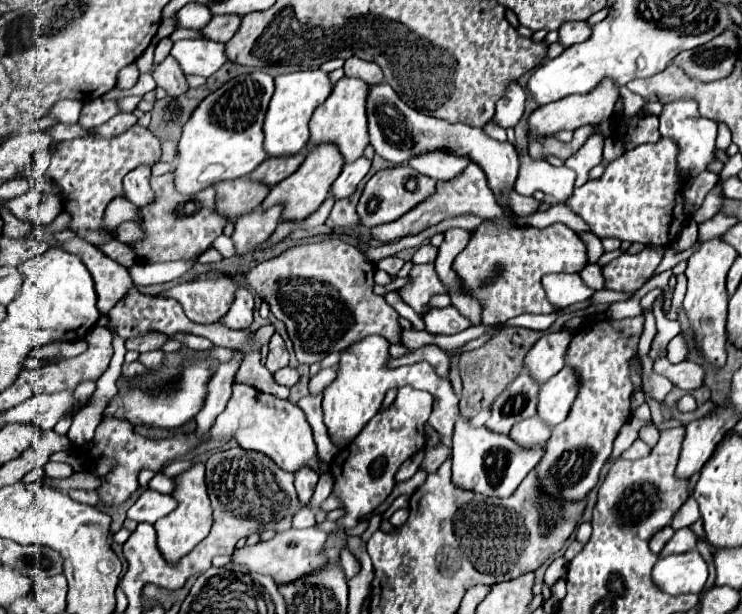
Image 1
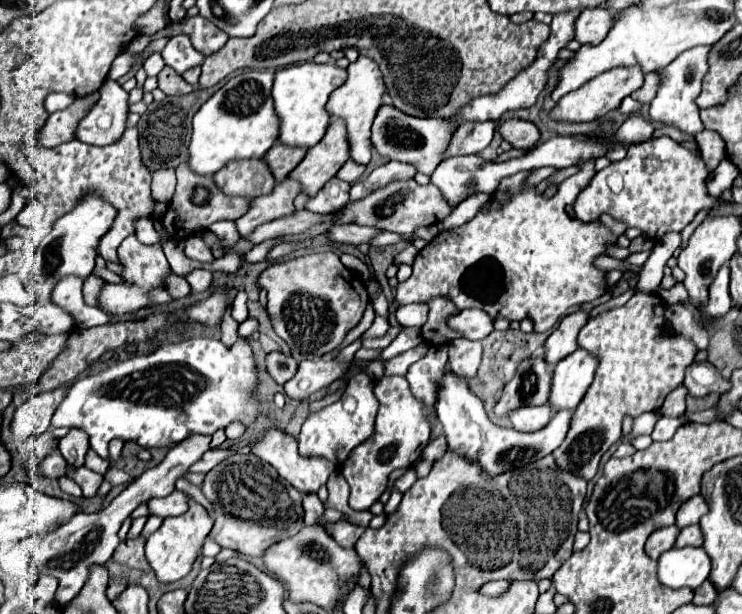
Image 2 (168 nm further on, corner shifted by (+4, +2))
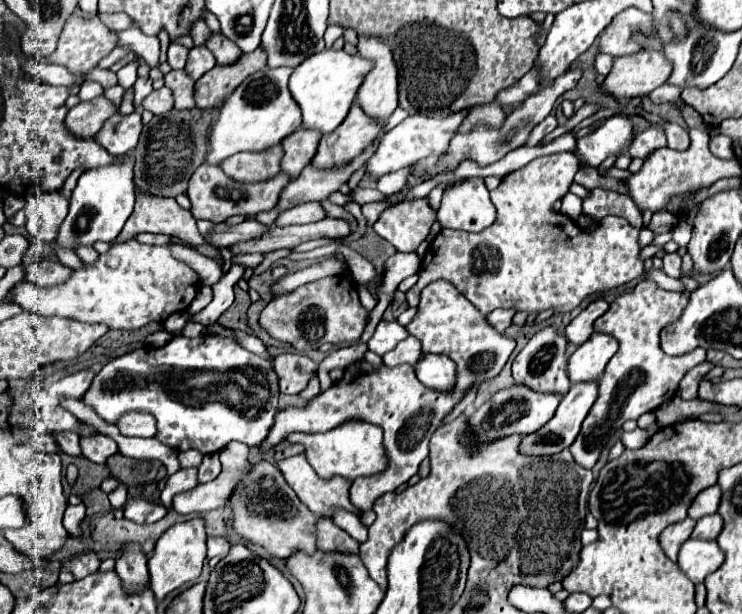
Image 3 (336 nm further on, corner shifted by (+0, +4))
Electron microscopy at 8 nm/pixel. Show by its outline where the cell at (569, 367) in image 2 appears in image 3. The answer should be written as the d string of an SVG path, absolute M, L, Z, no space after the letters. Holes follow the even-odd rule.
M593 333L571 357L569 379L573 383L593 381L603 375L605 365L617 353L619 343L607 333Z

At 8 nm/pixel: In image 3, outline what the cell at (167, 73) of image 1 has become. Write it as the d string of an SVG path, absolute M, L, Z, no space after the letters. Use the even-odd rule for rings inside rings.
M171 71L165 75L165 85L173 91L175 109L193 109L195 99L195 81L187 75L187 71Z

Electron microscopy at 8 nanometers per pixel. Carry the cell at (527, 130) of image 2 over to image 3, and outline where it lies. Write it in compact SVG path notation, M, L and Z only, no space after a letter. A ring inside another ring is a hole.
M490 103L487 105L475 106L469 115L461 121L457 133L465 133L467 129L471 129L475 123L484 122L492 127L500 127L505 120L506 114L500 105Z

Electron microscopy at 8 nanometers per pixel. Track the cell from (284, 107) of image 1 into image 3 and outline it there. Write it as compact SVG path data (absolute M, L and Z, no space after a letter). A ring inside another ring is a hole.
M323 49L317 55L307 57L291 75L289 89L293 99L303 111L303 127L319 129L331 133L347 117L353 99L359 91L359 85L365 81L365 75L373 69L373 61L361 57L359 53L349 55L343 49Z

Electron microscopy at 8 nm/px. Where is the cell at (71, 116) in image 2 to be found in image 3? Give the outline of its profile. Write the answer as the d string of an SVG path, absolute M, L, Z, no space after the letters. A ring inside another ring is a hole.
M99 95L93 101L81 101L69 109L65 123L73 135L91 139L101 131L103 121L107 121L107 117L111 117L111 113L115 111L115 105L109 99L105 99L105 95Z

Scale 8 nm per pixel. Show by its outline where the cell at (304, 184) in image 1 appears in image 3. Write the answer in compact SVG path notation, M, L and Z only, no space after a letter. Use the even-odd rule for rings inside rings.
M355 103L347 115L347 121L343 121L343 125L335 129L335 133L323 135L311 165L331 169L349 163L377 137L381 129L383 123L365 115L363 109Z

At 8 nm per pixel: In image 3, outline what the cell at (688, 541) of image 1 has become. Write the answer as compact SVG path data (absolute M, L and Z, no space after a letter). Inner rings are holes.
M719 513L715 515L707 515L707 517L701 517L693 529L693 539L717 539L717 535L721 533L723 529L723 519Z

